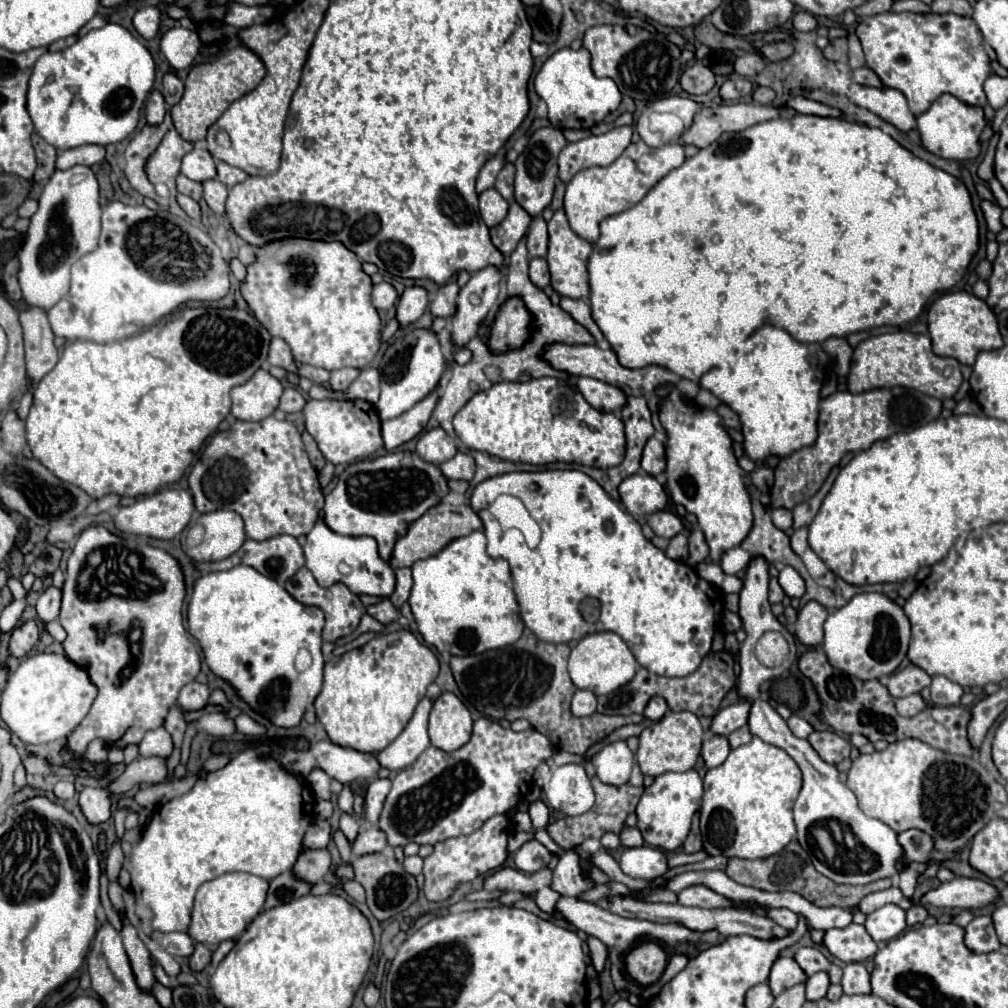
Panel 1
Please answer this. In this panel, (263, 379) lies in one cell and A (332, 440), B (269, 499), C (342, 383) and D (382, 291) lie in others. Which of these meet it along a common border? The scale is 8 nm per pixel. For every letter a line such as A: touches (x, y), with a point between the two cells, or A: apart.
A: apart
B: touches (254, 421)
C: apart
D: apart

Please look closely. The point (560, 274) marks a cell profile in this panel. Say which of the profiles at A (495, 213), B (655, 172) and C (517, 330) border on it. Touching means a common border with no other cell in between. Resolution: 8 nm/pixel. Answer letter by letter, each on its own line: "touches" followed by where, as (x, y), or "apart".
A: apart
B: touches (572, 229)
C: apart

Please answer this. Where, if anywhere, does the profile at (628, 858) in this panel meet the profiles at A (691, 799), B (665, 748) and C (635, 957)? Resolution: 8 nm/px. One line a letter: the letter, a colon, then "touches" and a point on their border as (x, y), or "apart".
A: touches (656, 847)
B: apart
C: apart

